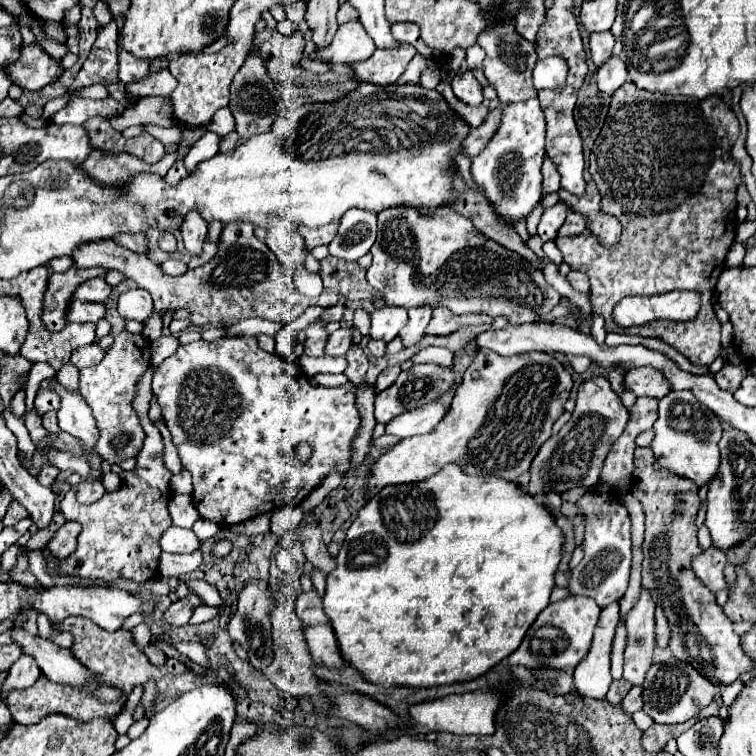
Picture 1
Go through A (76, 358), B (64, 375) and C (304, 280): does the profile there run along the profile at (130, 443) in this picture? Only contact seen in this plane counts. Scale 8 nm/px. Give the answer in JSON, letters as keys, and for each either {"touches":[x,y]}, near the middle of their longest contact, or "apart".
{"A":{"touches":[93,364]},"B":{"touches":[78,379]},"C":"apart"}

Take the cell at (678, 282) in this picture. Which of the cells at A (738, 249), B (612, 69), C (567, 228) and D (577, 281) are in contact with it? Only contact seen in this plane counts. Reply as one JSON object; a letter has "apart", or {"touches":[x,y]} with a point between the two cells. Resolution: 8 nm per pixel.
{"A":{"touches":[727,253]},"B":{"touches":[619,87]},"C":{"touches":[571,235]},"D":{"touches":[587,276]}}

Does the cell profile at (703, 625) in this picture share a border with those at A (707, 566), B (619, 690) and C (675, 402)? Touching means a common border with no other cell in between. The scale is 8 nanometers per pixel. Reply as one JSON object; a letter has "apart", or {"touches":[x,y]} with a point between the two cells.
{"A":{"touches":[697,576]},"B":"apart","C":{"touches":[671,471]}}

